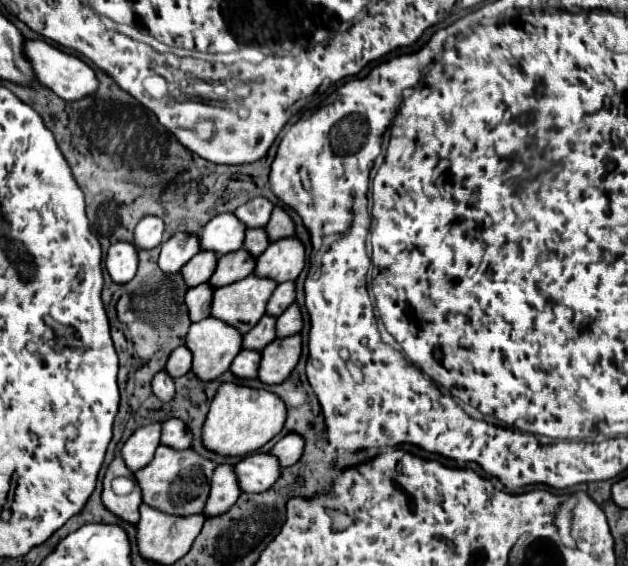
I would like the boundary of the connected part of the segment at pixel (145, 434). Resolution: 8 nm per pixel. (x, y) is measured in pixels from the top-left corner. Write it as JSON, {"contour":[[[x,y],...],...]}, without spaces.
{"contour":[[[149,423],[149,425],[139,427],[125,441],[121,455],[131,471],[137,471],[151,461],[155,449],[159,445],[159,437],[161,437],[161,423]]]}

